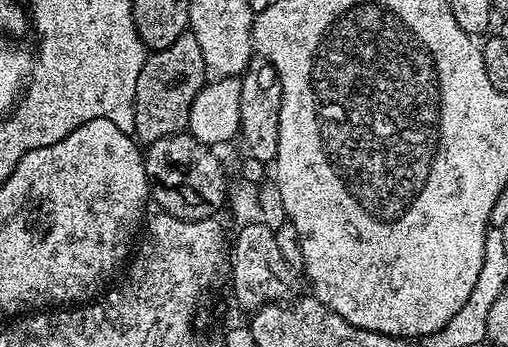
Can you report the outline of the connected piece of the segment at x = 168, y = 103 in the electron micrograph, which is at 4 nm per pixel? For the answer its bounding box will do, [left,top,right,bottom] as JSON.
[135,32,209,144]

